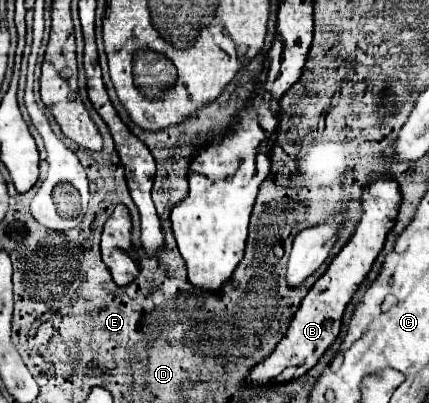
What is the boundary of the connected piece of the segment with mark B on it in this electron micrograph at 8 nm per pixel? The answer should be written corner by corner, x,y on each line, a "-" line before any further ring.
380,178
380,180
374,180
368,186
364,186
362,220
358,222
354,236
350,238
350,242
346,242
346,246
340,250
340,254
332,260
328,272
310,288
310,292
302,300
302,306
296,312
296,316
288,328
288,334
282,338
282,342
276,346
276,350
270,354
270,358
266,358
258,366
254,366
254,370
250,370
248,382
252,386
262,386
262,384
272,382
276,378
276,374
282,374
288,366
296,366
294,378
300,378
320,360
320,356
326,352
326,348
336,340
336,336
340,332
342,314
344,314
346,304
350,302
352,294
358,290
358,286
370,272
374,258
382,250
386,234
396,222
398,206
400,206
400,190
392,178

